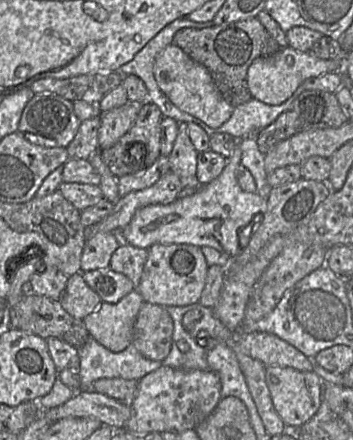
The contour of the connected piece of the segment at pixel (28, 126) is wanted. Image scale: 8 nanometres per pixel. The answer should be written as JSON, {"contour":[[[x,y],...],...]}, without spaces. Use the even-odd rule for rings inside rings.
{"contour":[[[42,92],[34,94],[26,104],[17,132],[36,145],[67,147],[80,123],[73,102],[56,93]]]}

